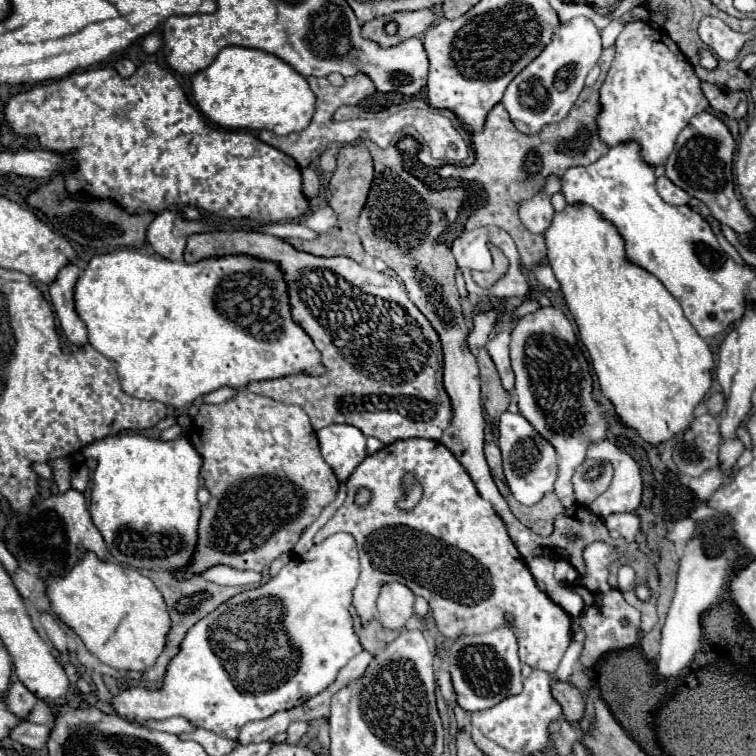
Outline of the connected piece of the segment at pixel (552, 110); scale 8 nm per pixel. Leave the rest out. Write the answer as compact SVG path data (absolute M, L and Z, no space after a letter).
M573 17L561 23L553 41L543 49L537 61L529 63L507 87L501 103L509 111L513 125L527 135L535 135L547 123L559 123L573 103L577 101L581 89L585 87L585 77L597 65L601 57L601 35L589 17Z

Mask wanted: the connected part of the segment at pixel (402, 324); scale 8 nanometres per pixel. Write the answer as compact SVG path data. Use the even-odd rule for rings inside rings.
M257 231L197 233L189 237L183 259L185 263L197 263L209 257L225 257L225 255L249 255L261 261L277 263L287 283L291 317L313 339L325 365L325 373L319 377L297 373L279 379L253 381L247 385L251 393L265 395L281 403L301 405L307 411L315 431L331 423L347 423L361 429L367 437L377 437L385 445L413 437L433 441L441 439L441 433L447 429L453 417L451 399L443 387L441 341L431 323L427 321L427 317L407 297L407 291L397 277L393 277L391 273L365 269L349 257L315 257L293 249L279 237Z

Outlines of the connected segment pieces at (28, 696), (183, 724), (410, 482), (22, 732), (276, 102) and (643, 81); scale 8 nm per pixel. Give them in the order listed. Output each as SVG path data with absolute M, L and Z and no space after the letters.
M21 681L11 685L9 695L7 695L7 705L17 717L21 717L21 719L27 717L29 711L35 707L35 703L37 703L37 697Z
M171 717L169 721L149 721L145 723L145 727L157 729L157 731L167 731L167 733L191 733L195 729L195 725L191 721L187 721L185 717Z
M411 473L403 475L401 487L403 487L403 493L405 493L405 495L403 495L401 501L397 501L397 507L399 507L401 511L411 511L411 509L421 501L423 489L421 489L419 481L415 479L415 475L411 475Z
M23 721L21 725L17 725L11 733L11 739L37 751L41 747L47 745L47 739L51 735L51 725L35 725L29 721Z
M225 47L191 83L193 97L203 115L225 129L269 129L277 135L289 135L303 131L315 113L315 95L307 79L283 59L261 49Z
M629 23L625 31L621 31L621 35L617 37L615 47L617 53L613 65L605 83L601 85L601 113L597 117L599 137L609 147L633 139L641 145L641 155L647 163L665 165L681 129L689 123L693 115L709 109L709 101L701 93L701 79L695 75L691 63L679 51L677 43L665 31L655 31L647 23Z

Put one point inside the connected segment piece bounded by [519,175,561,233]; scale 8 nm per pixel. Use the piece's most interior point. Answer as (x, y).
(535, 214)

